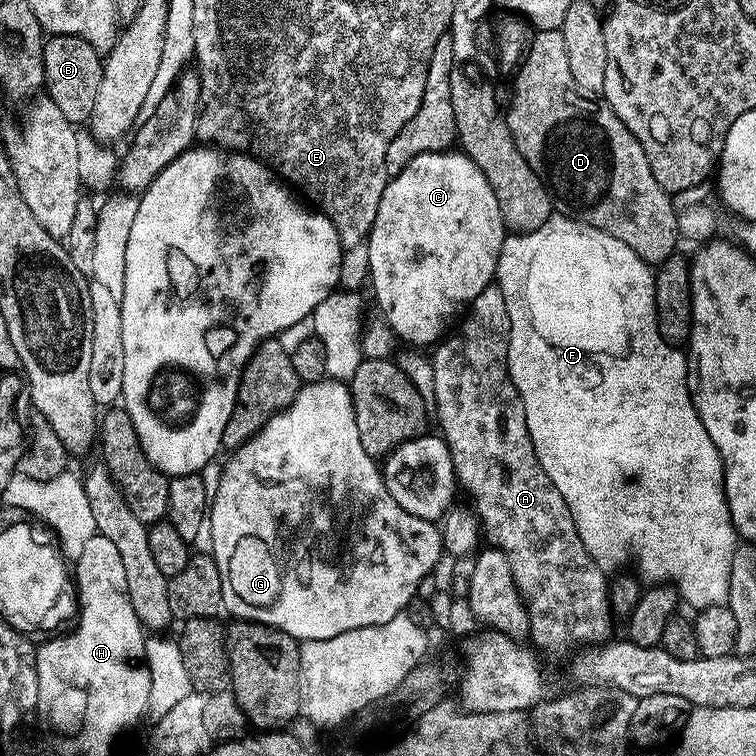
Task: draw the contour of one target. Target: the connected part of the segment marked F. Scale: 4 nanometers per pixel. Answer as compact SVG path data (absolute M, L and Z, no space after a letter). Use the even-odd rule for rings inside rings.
M553 214L548 217L548 220L542 226L538 226L538 230L533 232L522 232L519 234L505 235L502 242L502 250L500 257L496 263L495 279L498 281L498 286L502 290L502 298L506 298L506 314L510 316L510 330L514 333L508 350L508 376L514 382L514 386L518 390L518 394L522 398L522 406L526 410L526 422L530 428L530 438L534 442L534 454L538 454L538 462L542 466L542 470L546 470L546 474L550 478L550 482L554 482L554 486L558 490L558 494L562 494L562 498L566 502L566 506L570 506L570 514L576 523L578 534L582 538L582 542L586 546L586 550L593 558L600 563L601 568L611 570L619 564L624 564L628 560L628 555L632 555L636 559L635 575L641 581L647 582L649 585L655 586L665 582L671 582L681 601L684 600L693 610L701 610L706 607L712 607L715 604L727 605L728 591L730 590L730 570L734 562L734 554L738 547L738 537L736 527L732 524L730 518L730 510L726 502L726 494L724 493L724 463L718 454L718 450L714 446L714 442L710 442L710 434L706 434L706 426L702 426L702 422L698 418L698 414L692 405L692 395L688 389L688 357L683 351L680 352L672 344L687 345L688 329L690 327L690 293L688 291L688 270L689 265L686 260L680 257L680 254L674 254L670 258L666 258L655 269L656 284L652 281L653 269L642 258L638 258L638 254L634 254L634 250L630 250L630 246L626 246L626 242L618 242L618 238L614 238L610 234L606 234L602 230L598 230L594 226L584 224L581 220L571 220L569 216L561 216ZM548 376L552 376L552 429L547 432L544 428L538 428L536 424L540 424L548 416Z

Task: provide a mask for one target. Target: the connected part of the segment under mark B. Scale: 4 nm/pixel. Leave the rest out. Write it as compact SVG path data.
M52 34L45 39L43 91L54 102L54 106L58 106L62 118L69 120L73 126L84 126L91 120L98 86L102 81L103 66L101 53L96 52L90 42L82 38Z

